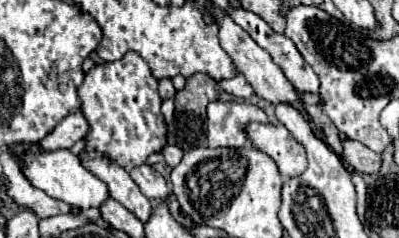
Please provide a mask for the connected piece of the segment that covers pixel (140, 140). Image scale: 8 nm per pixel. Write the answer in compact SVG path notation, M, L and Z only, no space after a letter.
M133 51L119 61L101 63L89 69L77 93L81 99L81 113L89 123L85 151L99 151L125 171L131 171L143 165L151 153L165 147L167 127L159 111L161 97L157 93L157 79L151 75L147 63Z

